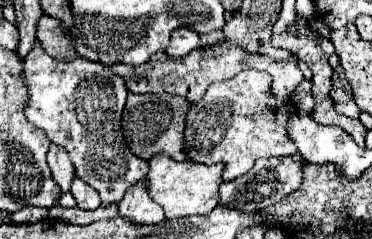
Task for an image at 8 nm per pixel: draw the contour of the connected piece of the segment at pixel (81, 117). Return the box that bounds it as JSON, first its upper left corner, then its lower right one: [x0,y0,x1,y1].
[24,41,148,205]

